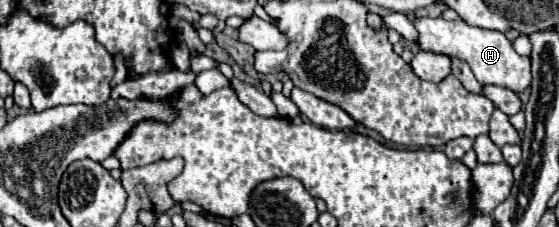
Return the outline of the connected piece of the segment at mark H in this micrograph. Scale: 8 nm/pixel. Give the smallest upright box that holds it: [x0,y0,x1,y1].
[413,17,531,93]

